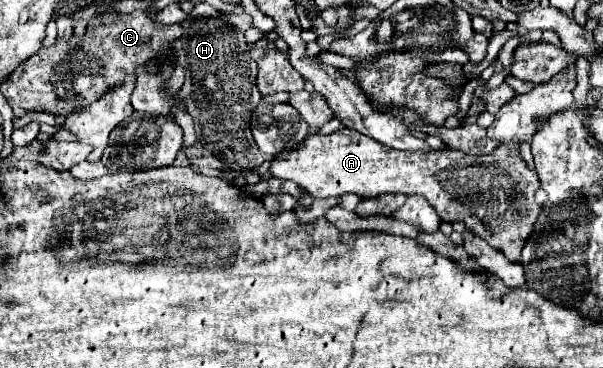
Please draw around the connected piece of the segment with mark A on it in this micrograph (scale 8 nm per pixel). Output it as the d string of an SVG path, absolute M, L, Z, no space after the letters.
M338 129L332 135L312 135L306 137L300 147L294 151L282 153L280 159L276 159L270 165L270 173L278 179L294 181L298 187L308 191L314 199L328 199L328 197L340 197L344 193L354 193L362 199L378 197L382 193L404 193L404 195L422 195L438 213L440 221L446 223L464 223L466 229L472 235L478 235L488 241L494 249L502 251L508 261L522 263L522 249L526 241L532 237L536 229L538 215L542 211L542 205L534 201L534 193L540 187L538 173L530 169L518 149L518 143L508 143L496 147L488 155L466 155L462 151L428 151L428 153L410 153L410 151L394 151L376 139L370 139L354 129Z

